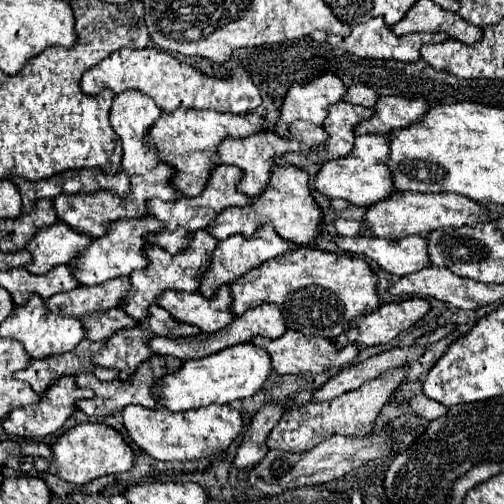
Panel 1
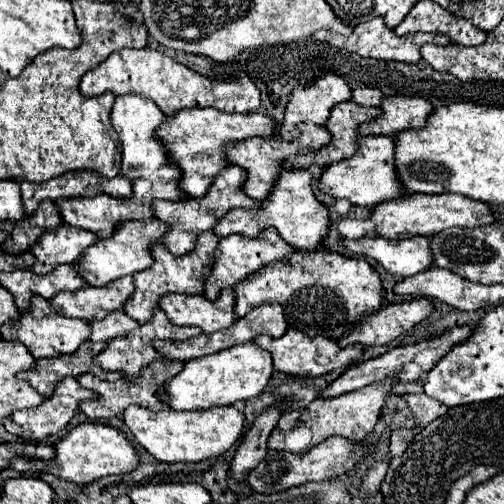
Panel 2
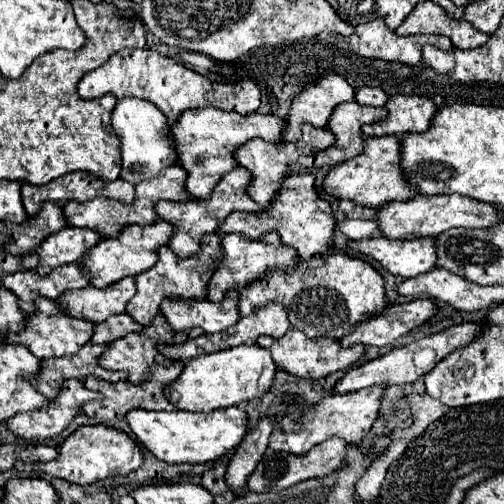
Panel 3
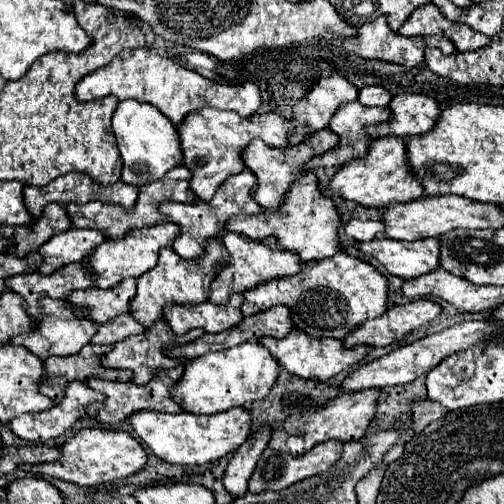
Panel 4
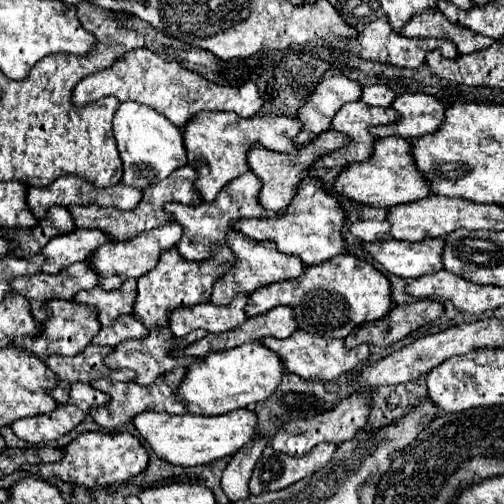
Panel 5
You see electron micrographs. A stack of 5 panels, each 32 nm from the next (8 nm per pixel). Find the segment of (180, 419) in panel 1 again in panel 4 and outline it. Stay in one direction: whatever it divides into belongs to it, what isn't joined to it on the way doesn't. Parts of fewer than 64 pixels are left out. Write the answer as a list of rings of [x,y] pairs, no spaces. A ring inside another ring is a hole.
[[[246,408],[220,412],[216,416],[196,416],[190,412],[164,414],[146,410],[130,416],[130,422],[138,432],[138,436],[160,460],[182,466],[214,462],[226,454],[236,452],[252,436],[252,414]]]

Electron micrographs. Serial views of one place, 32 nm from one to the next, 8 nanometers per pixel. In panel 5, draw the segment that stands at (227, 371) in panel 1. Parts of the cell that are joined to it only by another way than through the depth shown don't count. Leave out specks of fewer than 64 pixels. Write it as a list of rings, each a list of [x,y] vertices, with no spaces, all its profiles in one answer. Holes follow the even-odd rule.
[[[260,342],[242,344],[224,352],[212,352],[212,356],[194,362],[186,372],[186,382],[178,388],[178,400],[186,404],[188,412],[200,416],[222,416],[234,410],[268,400],[284,376],[284,360]]]

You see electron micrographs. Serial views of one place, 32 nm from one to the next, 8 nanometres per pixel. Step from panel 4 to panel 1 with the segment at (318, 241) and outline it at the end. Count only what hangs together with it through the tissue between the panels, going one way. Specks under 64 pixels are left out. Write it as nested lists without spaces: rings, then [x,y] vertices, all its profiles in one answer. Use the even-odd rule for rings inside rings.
[[[294,166],[276,168],[268,188],[264,190],[264,196],[260,196],[260,200],[254,200],[248,208],[228,208],[228,210],[224,210],[224,214],[218,216],[218,220],[212,224],[212,228],[208,228],[208,232],[212,232],[212,236],[216,236],[218,240],[224,240],[232,234],[252,236],[264,224],[274,226],[274,230],[286,242],[292,242],[294,246],[304,246],[304,248],[314,246],[316,236],[322,232],[324,210],[318,206],[318,202],[314,200],[312,192],[310,192],[308,172],[304,172],[300,168],[294,168]]]

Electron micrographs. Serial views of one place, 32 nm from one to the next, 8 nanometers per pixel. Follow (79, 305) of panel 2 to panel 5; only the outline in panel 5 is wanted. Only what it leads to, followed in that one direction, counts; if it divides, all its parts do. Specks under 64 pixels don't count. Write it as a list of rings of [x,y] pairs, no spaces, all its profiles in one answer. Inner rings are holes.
[[[126,280],[122,284],[122,288],[116,292],[106,292],[100,286],[96,286],[92,290],[84,290],[80,294],[76,294],[74,302],[94,306],[100,312],[100,324],[112,326],[120,316],[132,314],[136,294],[138,294],[136,280]]]

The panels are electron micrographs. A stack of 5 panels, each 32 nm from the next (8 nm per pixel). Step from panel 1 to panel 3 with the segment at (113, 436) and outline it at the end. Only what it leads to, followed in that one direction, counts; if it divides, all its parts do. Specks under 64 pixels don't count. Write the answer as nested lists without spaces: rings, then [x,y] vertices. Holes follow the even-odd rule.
[[[82,426],[70,438],[60,444],[60,456],[52,462],[42,464],[44,472],[80,486],[94,484],[112,476],[128,476],[144,464],[140,446],[126,434],[108,426]]]

